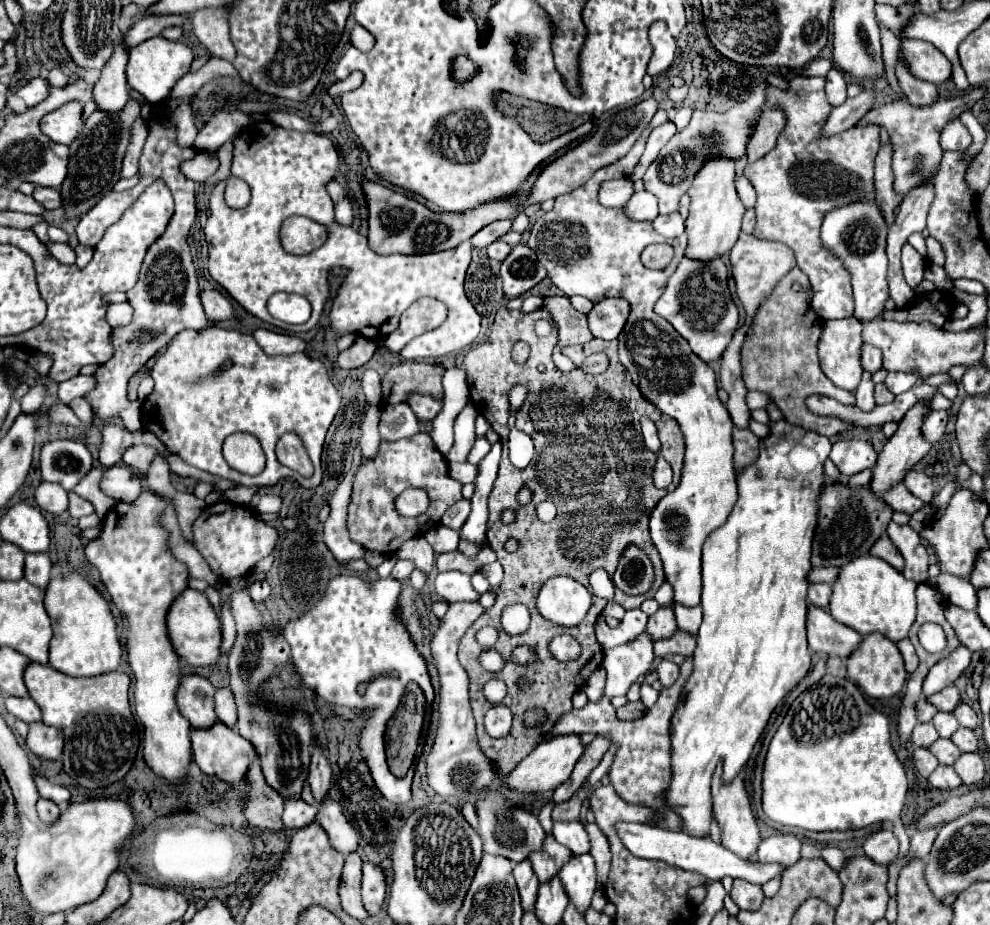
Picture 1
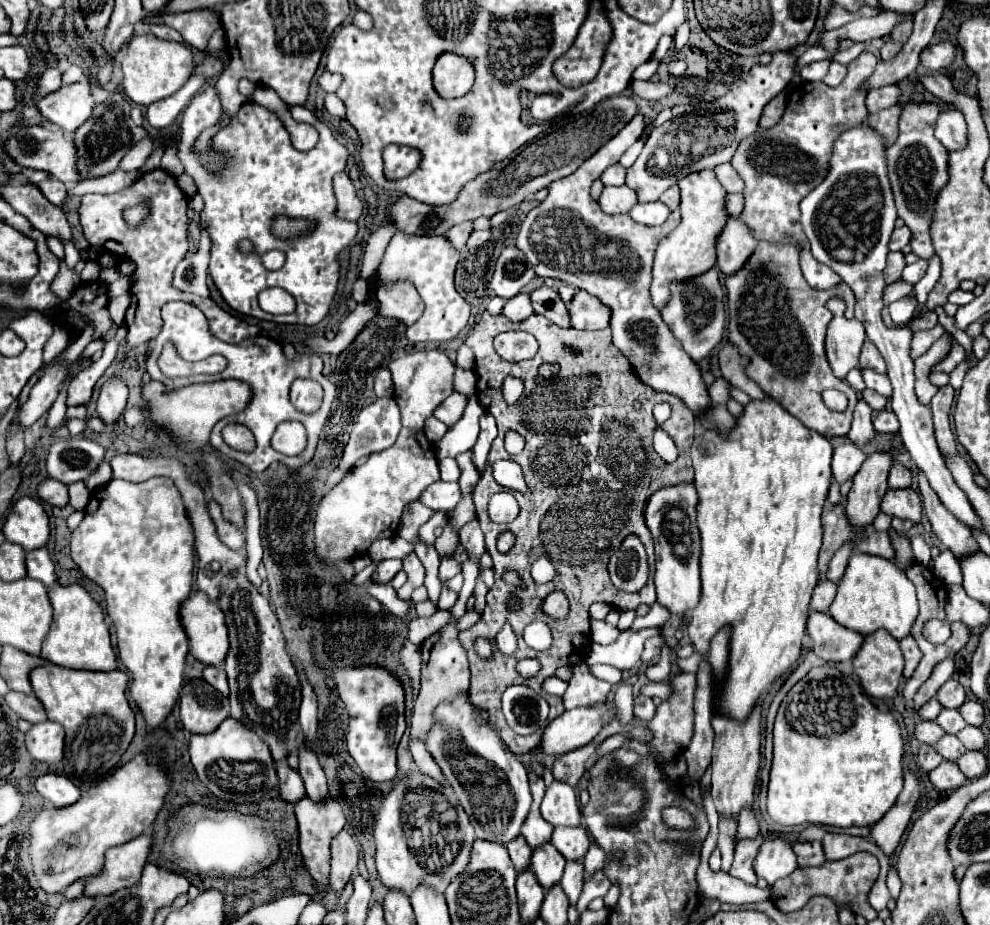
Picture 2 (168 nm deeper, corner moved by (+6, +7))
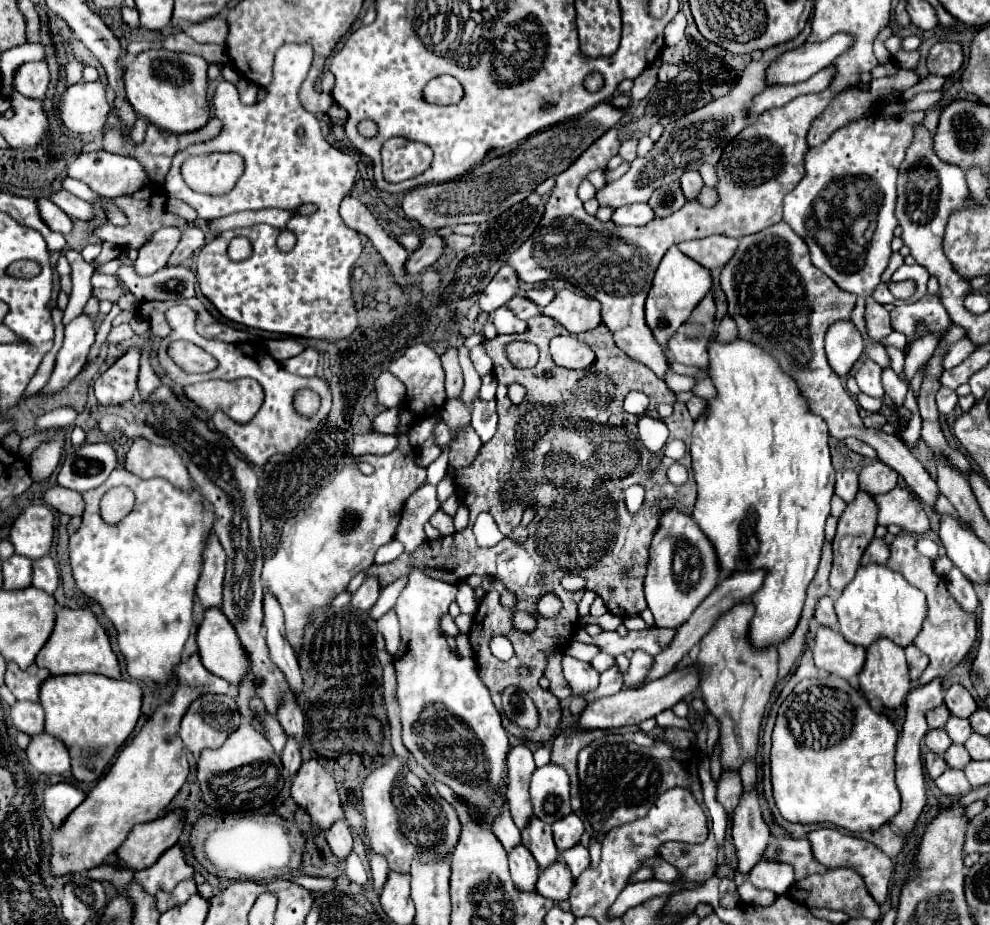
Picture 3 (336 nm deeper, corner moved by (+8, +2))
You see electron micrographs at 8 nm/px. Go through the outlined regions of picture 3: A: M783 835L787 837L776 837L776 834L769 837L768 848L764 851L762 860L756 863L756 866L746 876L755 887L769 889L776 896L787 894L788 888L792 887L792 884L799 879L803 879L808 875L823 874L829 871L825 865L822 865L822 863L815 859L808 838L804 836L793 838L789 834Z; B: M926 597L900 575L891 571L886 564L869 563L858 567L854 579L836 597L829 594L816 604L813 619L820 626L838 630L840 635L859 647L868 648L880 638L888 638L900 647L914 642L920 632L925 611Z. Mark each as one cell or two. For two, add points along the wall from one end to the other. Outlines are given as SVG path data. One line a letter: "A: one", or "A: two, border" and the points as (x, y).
A: two, border (762, 860), (787, 862), (793, 868), (795, 880)
B: two, border (835, 597), (834, 611), (838, 629)

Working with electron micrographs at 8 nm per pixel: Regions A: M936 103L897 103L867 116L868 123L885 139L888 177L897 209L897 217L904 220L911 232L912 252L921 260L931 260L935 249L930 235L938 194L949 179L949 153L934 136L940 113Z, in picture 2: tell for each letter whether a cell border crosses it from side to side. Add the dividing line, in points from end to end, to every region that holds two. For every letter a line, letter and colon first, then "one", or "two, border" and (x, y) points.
A: two, border (903, 104), (899, 115), (898, 133), (894, 141), (887, 147)

